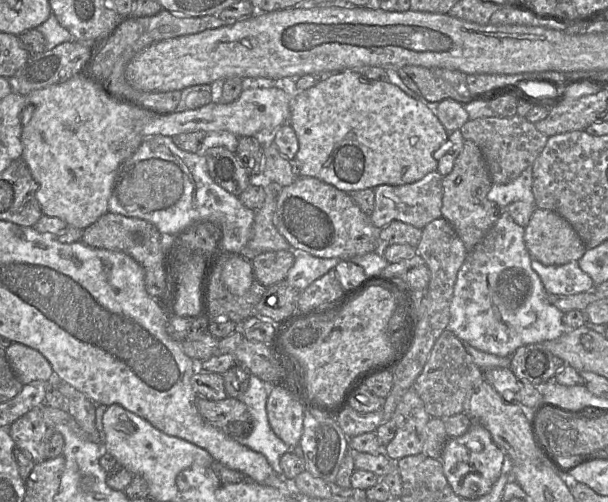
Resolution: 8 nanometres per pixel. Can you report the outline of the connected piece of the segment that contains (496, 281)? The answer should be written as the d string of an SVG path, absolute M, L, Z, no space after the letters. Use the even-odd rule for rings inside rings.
M505 209L484 238L467 253L457 274L450 304L447 329L462 342L498 357L511 356L521 346L554 340L568 329L562 322L563 312L548 300L540 277L531 267L532 257L524 241L525 229L516 224Z

